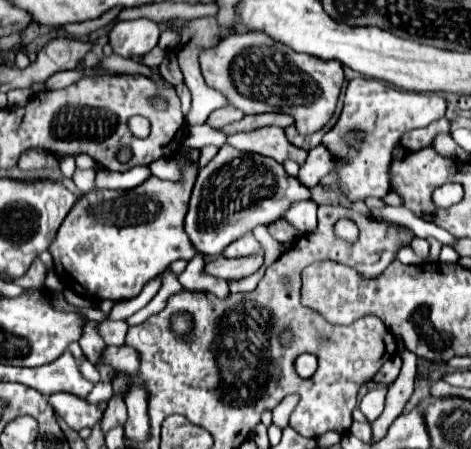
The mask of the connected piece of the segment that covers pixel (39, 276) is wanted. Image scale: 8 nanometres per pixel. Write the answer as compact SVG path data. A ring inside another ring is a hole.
M36 258L32 266L28 268L28 272L24 274L24 278L16 280L16 284L26 286L26 288L46 288L44 280L46 280L46 266L42 264L40 258Z

